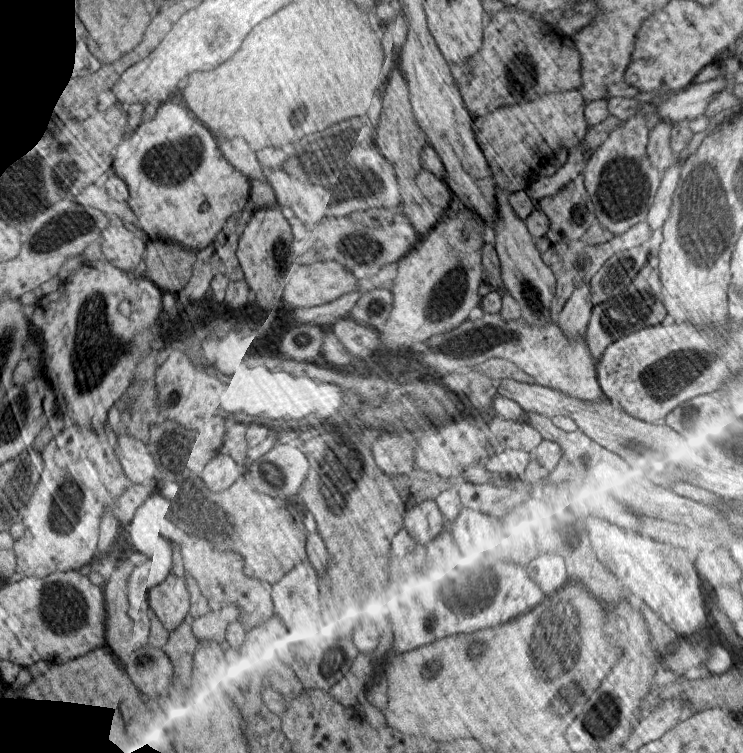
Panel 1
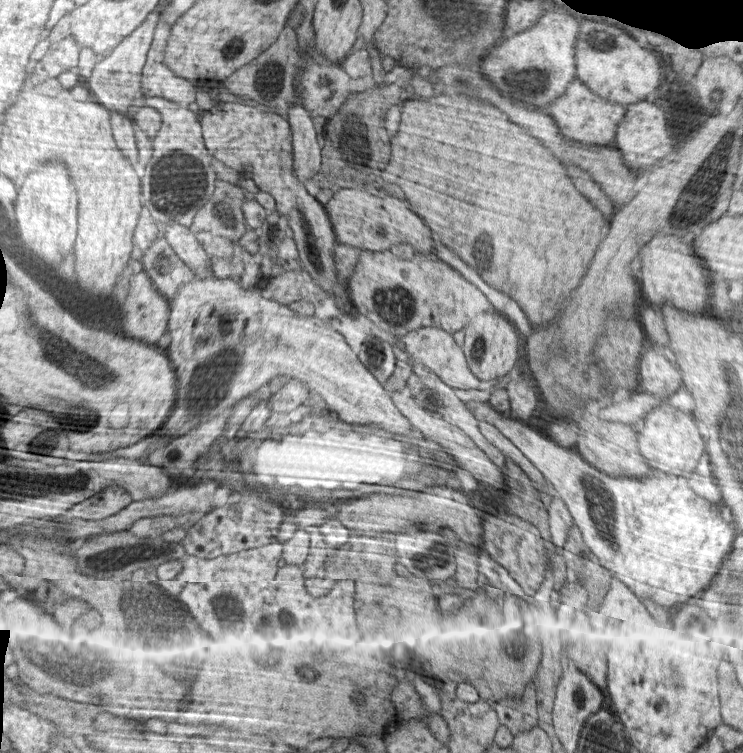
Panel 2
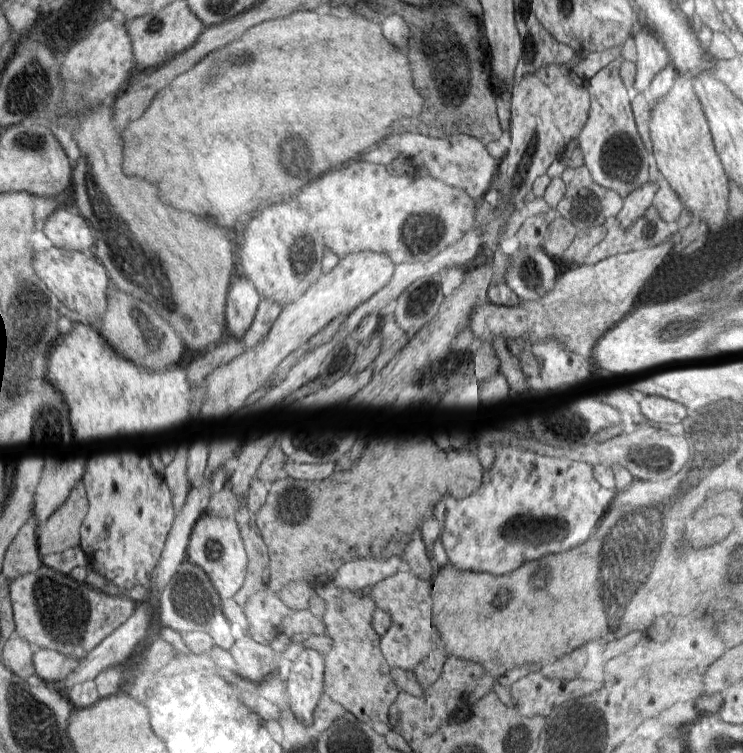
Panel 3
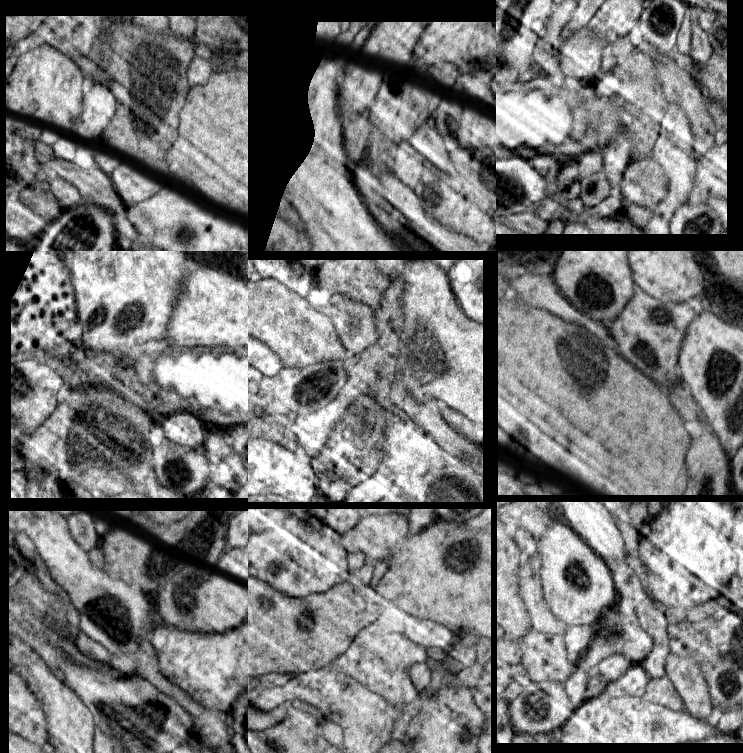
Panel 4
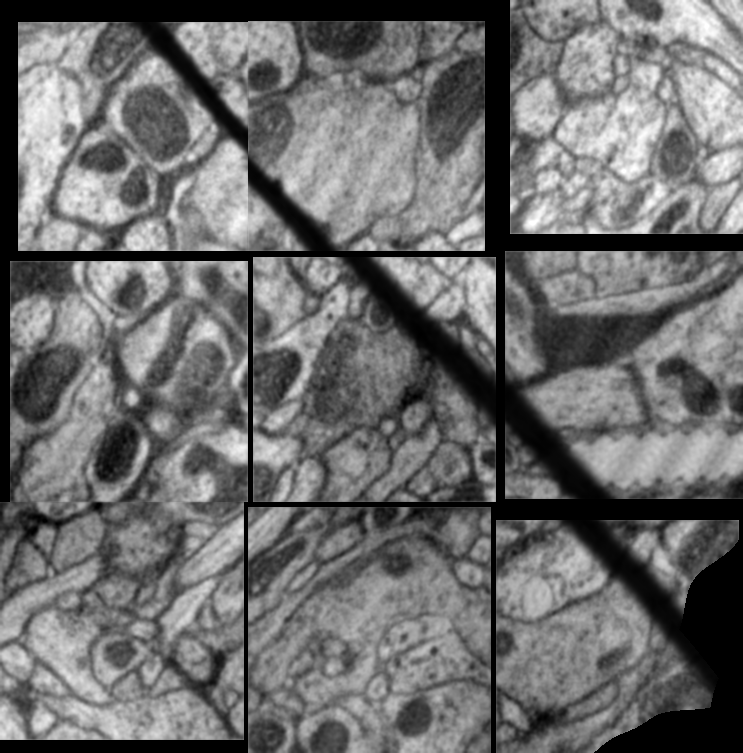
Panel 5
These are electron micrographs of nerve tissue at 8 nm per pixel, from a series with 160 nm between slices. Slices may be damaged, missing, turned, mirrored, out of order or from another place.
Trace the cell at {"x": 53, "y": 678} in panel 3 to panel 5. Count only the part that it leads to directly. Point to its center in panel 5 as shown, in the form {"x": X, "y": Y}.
{"x": 18, "y": 663}

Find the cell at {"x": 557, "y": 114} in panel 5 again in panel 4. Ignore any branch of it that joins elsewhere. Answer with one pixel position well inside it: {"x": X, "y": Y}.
{"x": 98, "y": 105}

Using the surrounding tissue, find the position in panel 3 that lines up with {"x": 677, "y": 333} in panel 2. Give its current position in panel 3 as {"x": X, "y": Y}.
{"x": 39, "y": 201}

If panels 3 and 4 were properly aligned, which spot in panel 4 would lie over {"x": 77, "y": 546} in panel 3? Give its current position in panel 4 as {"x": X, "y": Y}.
{"x": 742, "y": 577}

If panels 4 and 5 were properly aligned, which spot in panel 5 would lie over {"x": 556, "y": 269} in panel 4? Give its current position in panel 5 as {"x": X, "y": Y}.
{"x": 307, "y": 53}

